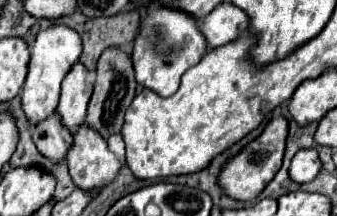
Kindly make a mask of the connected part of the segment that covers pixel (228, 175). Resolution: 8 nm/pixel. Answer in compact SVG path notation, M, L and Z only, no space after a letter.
M271 118L265 126L265 130L251 140L237 156L227 160L217 176L217 184L223 188L223 192L233 200L255 200L261 190L273 180L277 170L281 168L281 158L285 152L285 138L287 138L287 120L285 118Z

